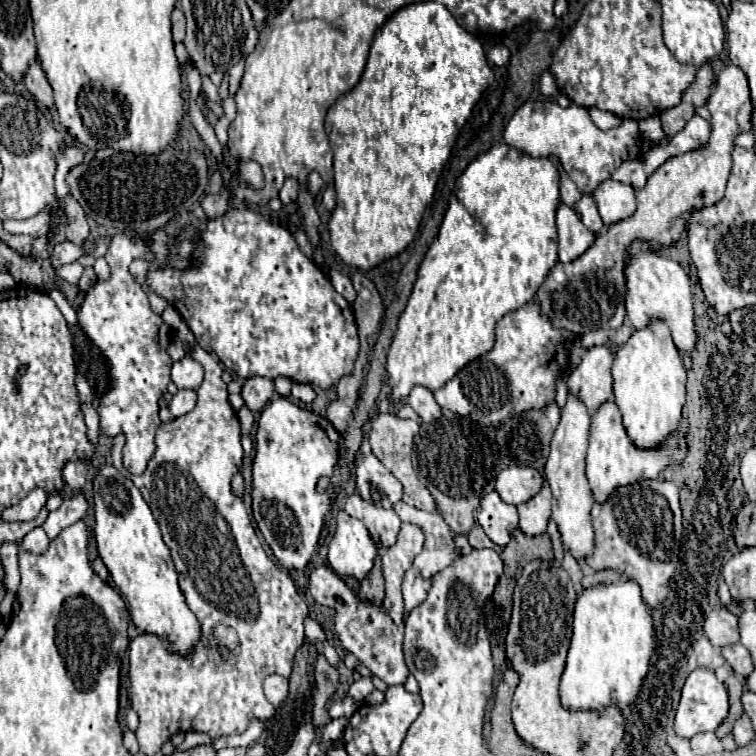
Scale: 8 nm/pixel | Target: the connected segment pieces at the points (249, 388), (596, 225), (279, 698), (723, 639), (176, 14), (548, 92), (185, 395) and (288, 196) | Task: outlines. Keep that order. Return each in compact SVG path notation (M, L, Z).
M251 377L245 381L243 385L243 391L241 391L243 399L245 399L245 405L257 413L261 411L267 401L273 397L273 381L267 379L267 377Z
M583 195L577 203L575 203L575 213L579 213L583 225L591 231L591 233L599 233L603 229L603 219L597 211L597 205L593 201L591 195Z
M269 675L263 683L263 689L265 689L265 697L275 705L279 707L285 697L287 697L287 687L289 687L289 681L281 675Z
M711 611L703 623L703 629L709 641L719 649L739 641L739 621L737 615L733 615L731 611Z
M179 7L171 15L171 27L173 27L173 43L181 43L185 37L185 17Z
M543 71L541 75L539 75L539 91L541 91L541 95L543 97L555 97L559 91L557 91L557 87L555 87L555 81L553 81L553 75L549 73L549 71Z
M179 389L175 395L173 395L173 401L171 401L171 413L181 413L185 415L189 411L193 410L197 401L197 393L193 389Z
M287 179L285 185L283 185L281 191L279 191L279 199L281 199L281 203L283 203L283 205L293 203L293 201L297 199L297 191L299 191L297 181L295 181L295 179Z

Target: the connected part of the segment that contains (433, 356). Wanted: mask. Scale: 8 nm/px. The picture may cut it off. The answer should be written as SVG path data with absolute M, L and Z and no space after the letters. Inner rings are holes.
M503 143L491 147L463 171L449 199L437 239L419 267L413 293L399 317L399 329L387 355L387 373L395 401L405 399L413 385L427 389L443 387L465 363L493 347L497 319L533 299L537 287L557 263L555 211L559 203L559 171L547 157L529 157Z

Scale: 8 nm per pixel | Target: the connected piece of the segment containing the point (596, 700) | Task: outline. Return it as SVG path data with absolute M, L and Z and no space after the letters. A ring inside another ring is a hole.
M633 579L583 589L575 601L573 635L559 685L563 705L573 709L603 707L609 703L617 707L631 705L649 671L653 647L651 609Z

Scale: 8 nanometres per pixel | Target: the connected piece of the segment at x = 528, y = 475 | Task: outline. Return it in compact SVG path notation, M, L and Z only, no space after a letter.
M513 465L497 475L495 491L499 493L501 501L509 505L519 505L529 501L541 489L541 483L543 477L537 469Z

